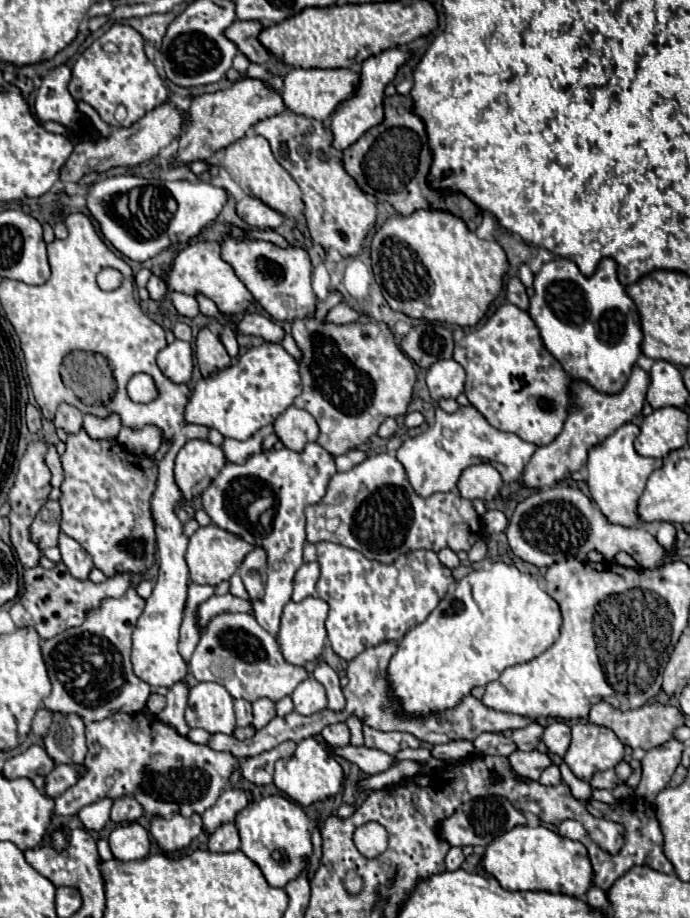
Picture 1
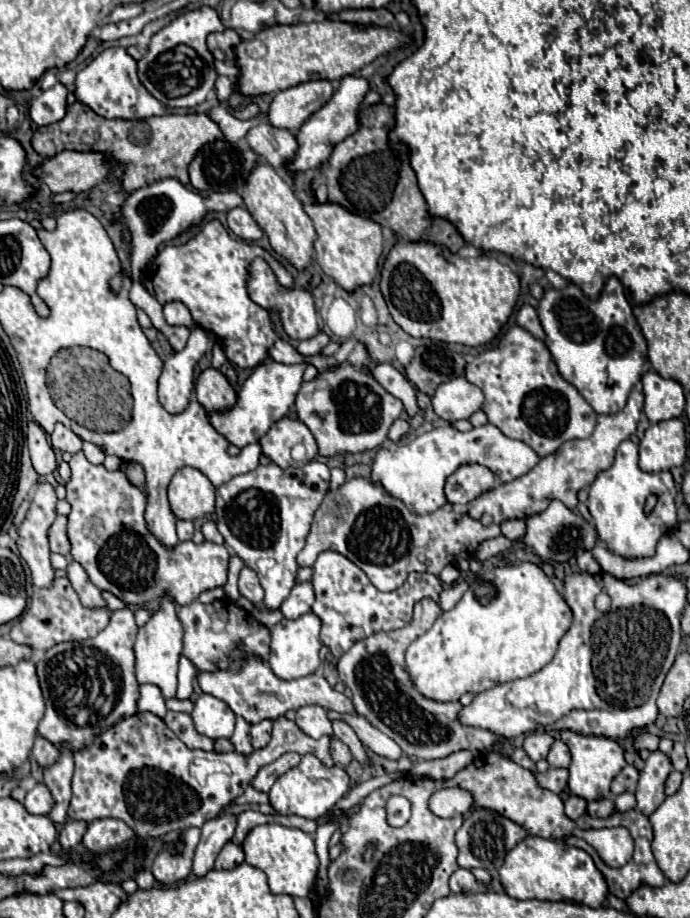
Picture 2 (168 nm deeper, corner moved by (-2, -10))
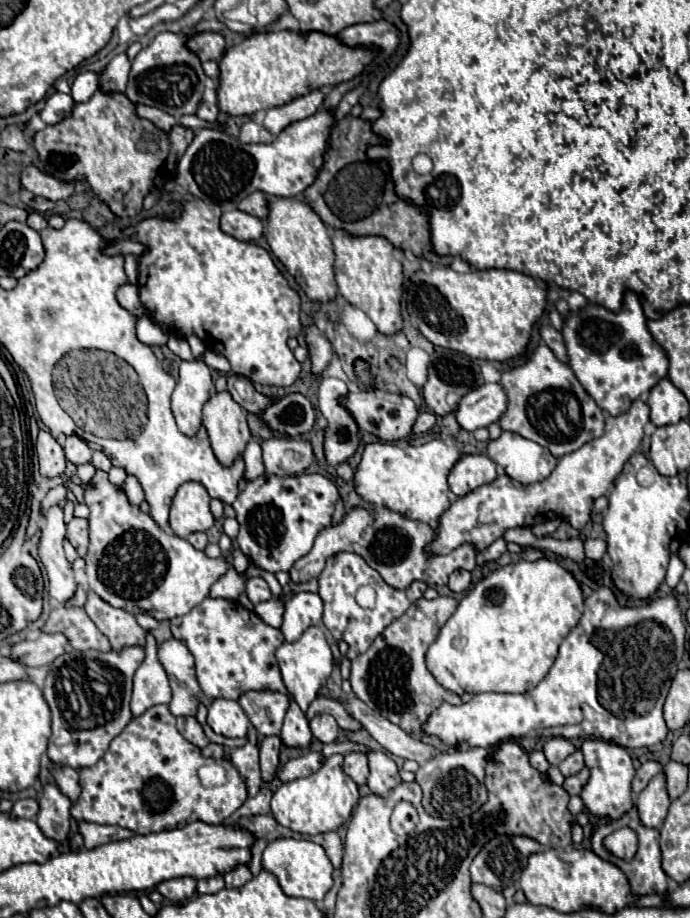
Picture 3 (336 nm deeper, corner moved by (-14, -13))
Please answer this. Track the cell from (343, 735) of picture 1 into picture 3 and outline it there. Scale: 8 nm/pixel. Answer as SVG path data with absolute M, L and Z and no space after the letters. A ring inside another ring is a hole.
M348 753L344 755L344 773L362 787L368 779L368 757L362 753Z

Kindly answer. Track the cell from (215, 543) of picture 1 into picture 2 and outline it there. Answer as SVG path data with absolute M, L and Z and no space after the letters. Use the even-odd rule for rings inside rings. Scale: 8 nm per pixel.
M76 452L68 464L72 470L66 482L66 500L72 506L68 514L70 552L84 566L94 586L112 592L126 604L138 606L160 598L168 590L176 604L184 606L202 592L226 584L230 562L226 546L204 540L202 544L180 542L174 550L166 550L146 528L146 494L138 486L132 486L122 470L110 472L104 464L90 464L84 452Z

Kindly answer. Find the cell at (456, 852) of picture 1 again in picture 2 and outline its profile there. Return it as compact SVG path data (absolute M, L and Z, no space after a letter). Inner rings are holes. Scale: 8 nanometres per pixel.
M458 868L452 876L450 876L450 890L452 892L484 892L484 884L480 884L474 874L466 868Z

